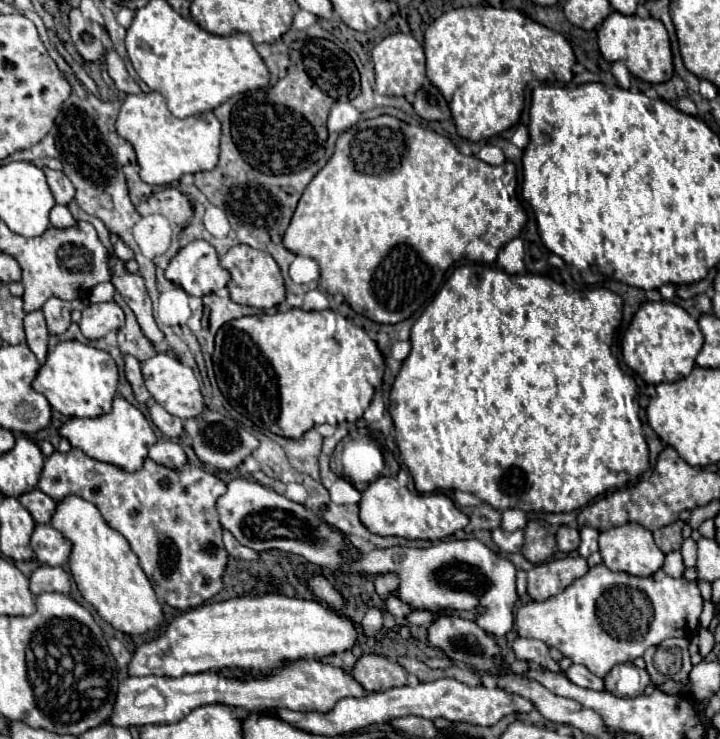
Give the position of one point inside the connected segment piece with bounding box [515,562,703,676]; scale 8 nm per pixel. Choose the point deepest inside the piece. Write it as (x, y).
(604, 618)

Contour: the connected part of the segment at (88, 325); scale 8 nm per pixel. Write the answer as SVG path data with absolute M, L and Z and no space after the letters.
M115 302L89 304L83 310L83 318L79 322L83 336L89 340L103 338L109 330L121 328L121 324L125 324L125 314Z

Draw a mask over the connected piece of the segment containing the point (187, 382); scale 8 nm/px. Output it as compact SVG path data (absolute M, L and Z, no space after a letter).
M155 354L153 358L141 362L141 372L143 372L147 390L151 392L155 402L159 402L169 414L185 420L189 416L197 416L203 412L205 404L203 404L203 396L199 390L199 382L197 382L193 370L187 364L183 364L179 358L175 358L171 354Z

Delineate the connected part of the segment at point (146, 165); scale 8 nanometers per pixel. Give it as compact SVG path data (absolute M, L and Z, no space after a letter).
M159 92L137 96L129 94L121 106L115 126L117 134L133 144L137 152L137 162L141 166L141 180L147 184L171 184L177 182L183 174L213 170L219 162L221 124L215 114L203 112L199 116L175 118Z

